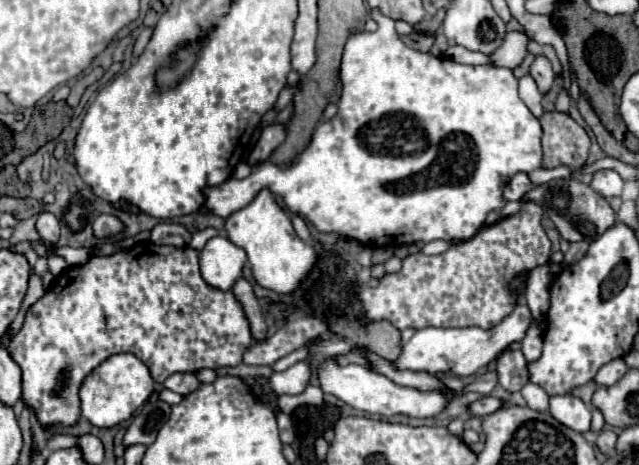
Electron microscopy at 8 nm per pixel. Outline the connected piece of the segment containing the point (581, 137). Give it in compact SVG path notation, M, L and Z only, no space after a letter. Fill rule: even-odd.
M543 114L541 126L545 168L555 168L561 164L573 164L571 168L579 168L587 162L589 136L569 114Z

